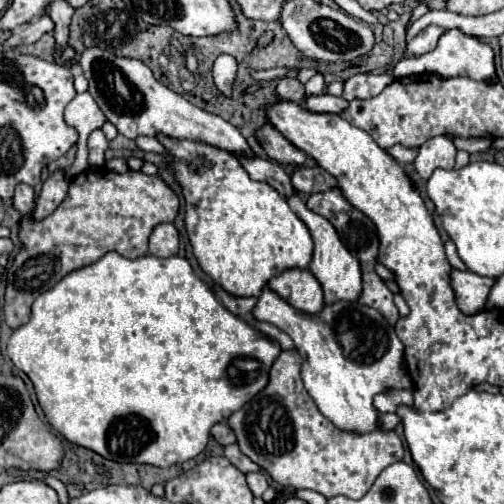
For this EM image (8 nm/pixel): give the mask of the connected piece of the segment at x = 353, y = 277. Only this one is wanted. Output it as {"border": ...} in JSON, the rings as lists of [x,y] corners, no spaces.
{"border":[[[298,194],[288,198],[288,206],[296,212],[296,216],[308,226],[312,240],[314,240],[314,256],[308,266],[308,270],[318,278],[324,290],[324,302],[336,302],[336,300],[358,300],[362,292],[362,278],[360,278],[360,264],[358,260],[344,248],[340,242],[334,226],[320,214],[314,214],[306,208],[306,204],[298,198]]]}

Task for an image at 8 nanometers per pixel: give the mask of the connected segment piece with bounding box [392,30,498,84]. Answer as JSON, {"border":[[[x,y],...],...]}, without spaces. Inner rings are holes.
{"border":[[[448,30],[442,34],[436,50],[424,54],[424,56],[412,56],[412,58],[404,58],[400,62],[394,64],[394,76],[396,78],[404,78],[404,76],[414,76],[414,74],[436,74],[440,78],[458,78],[458,76],[466,76],[470,80],[478,80],[478,82],[488,82],[488,84],[496,84],[498,76],[496,76],[496,66],[494,66],[494,52],[488,44],[480,42],[474,36],[466,36],[460,30]]]}

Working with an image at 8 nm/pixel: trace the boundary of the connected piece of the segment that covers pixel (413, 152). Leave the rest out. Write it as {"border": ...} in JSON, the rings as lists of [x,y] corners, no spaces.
{"border":[[[392,146],[388,154],[398,162],[398,164],[412,164],[418,156],[418,148],[406,148],[406,146]]]}

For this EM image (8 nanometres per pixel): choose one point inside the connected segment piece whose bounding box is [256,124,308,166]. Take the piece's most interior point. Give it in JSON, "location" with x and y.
{"location":[278,148]}

